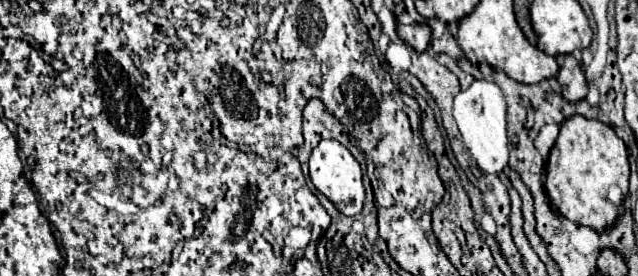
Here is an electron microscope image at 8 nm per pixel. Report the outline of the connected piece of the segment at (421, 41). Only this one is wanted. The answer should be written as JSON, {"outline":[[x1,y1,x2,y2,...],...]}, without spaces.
{"outline":[[421,23,399,25,399,27,397,27,397,33,399,33,399,37,401,37,409,47,413,47,413,49,419,51,419,53,427,49,429,39,431,39,431,29,429,29,429,25,421,25]]}

